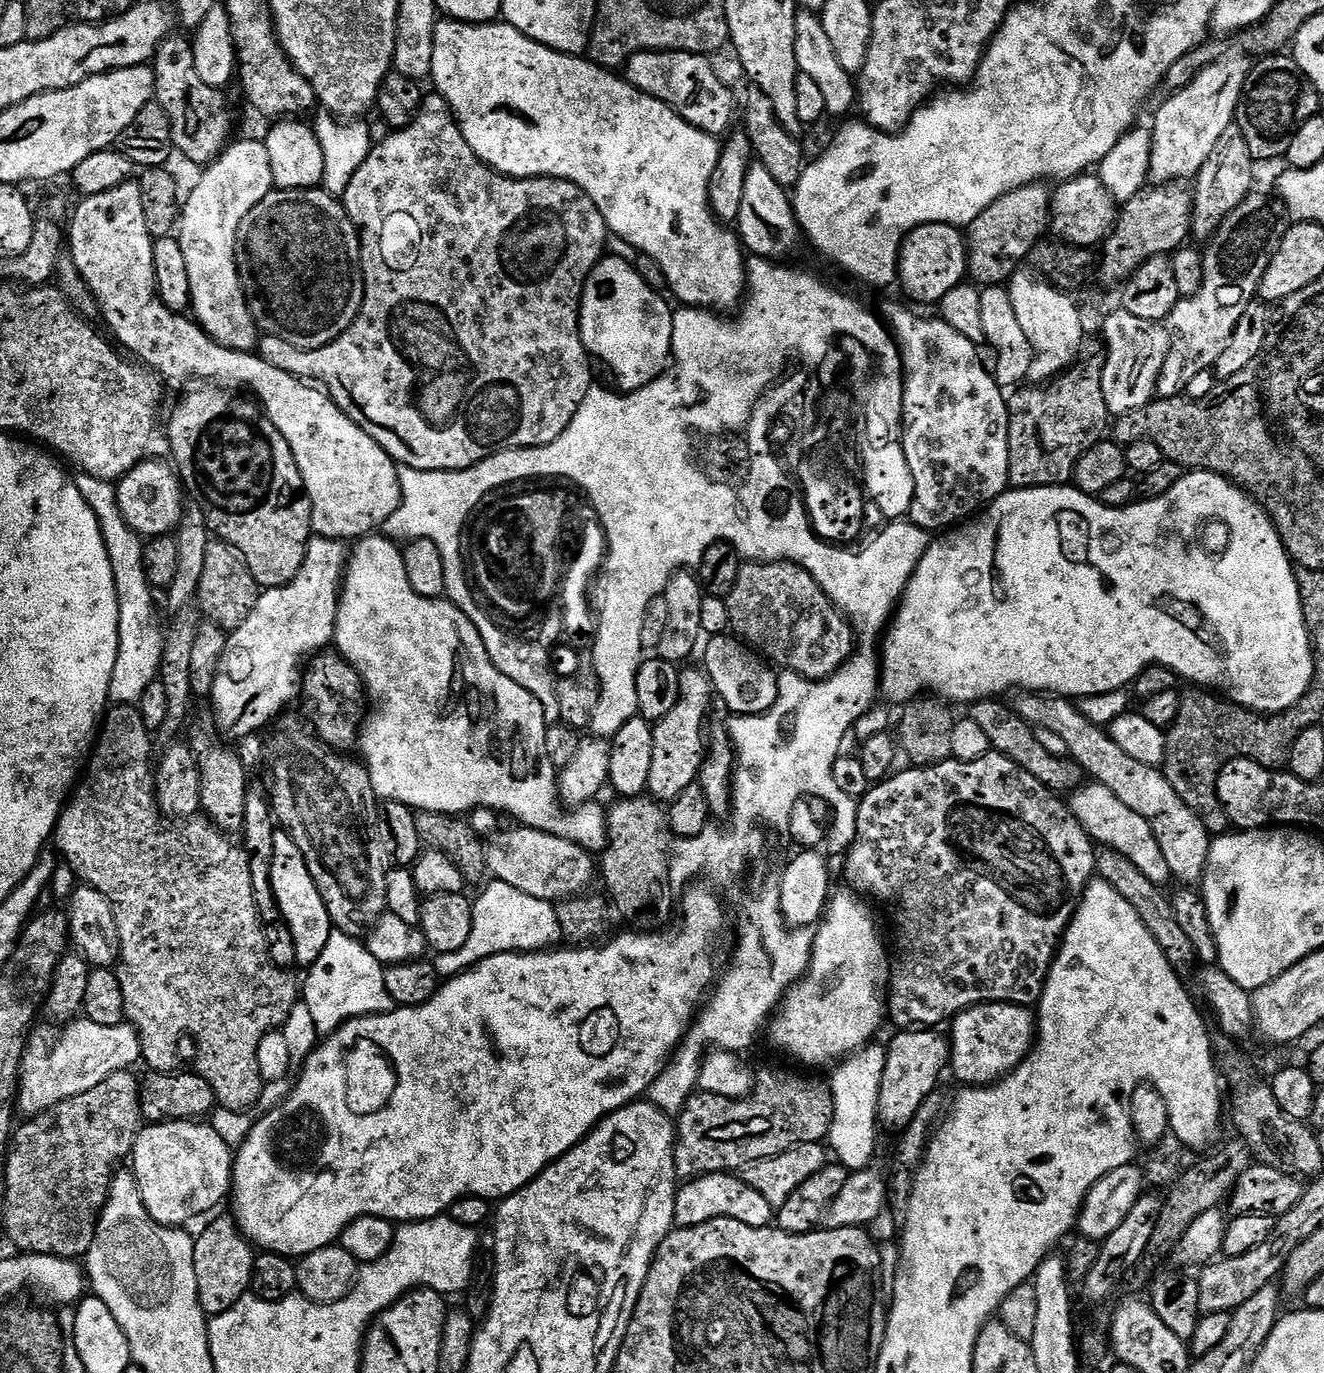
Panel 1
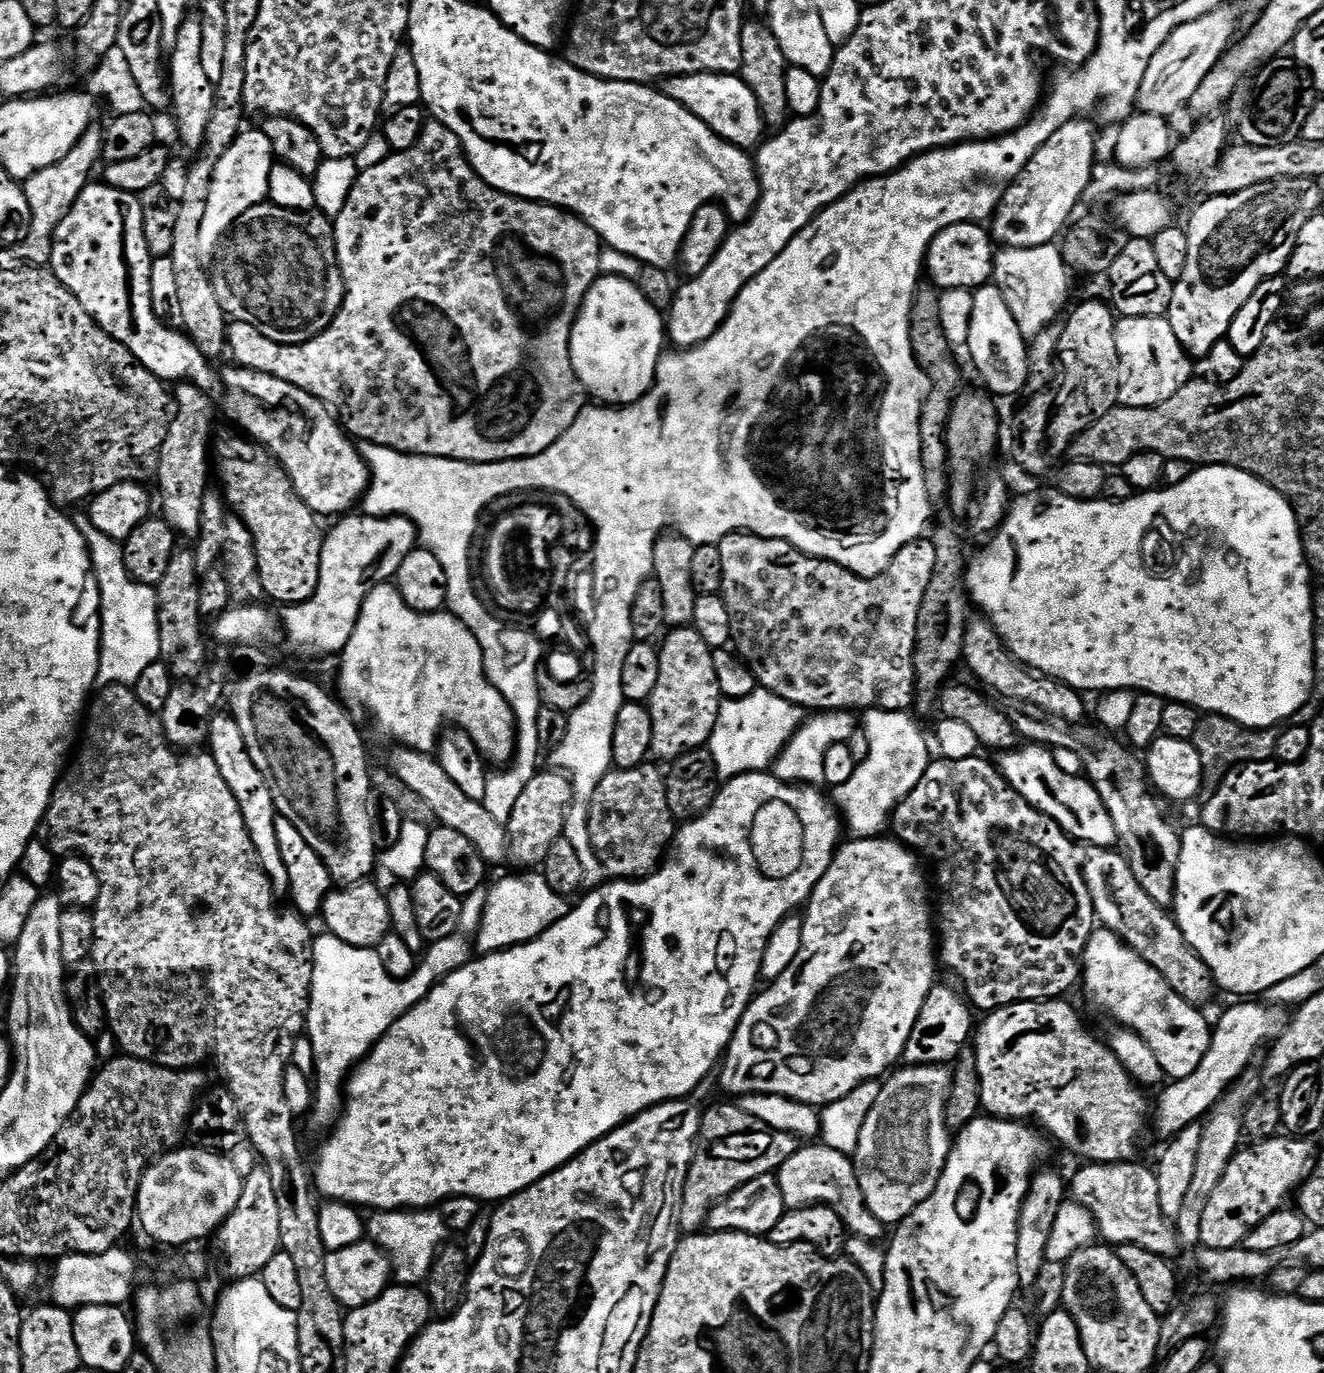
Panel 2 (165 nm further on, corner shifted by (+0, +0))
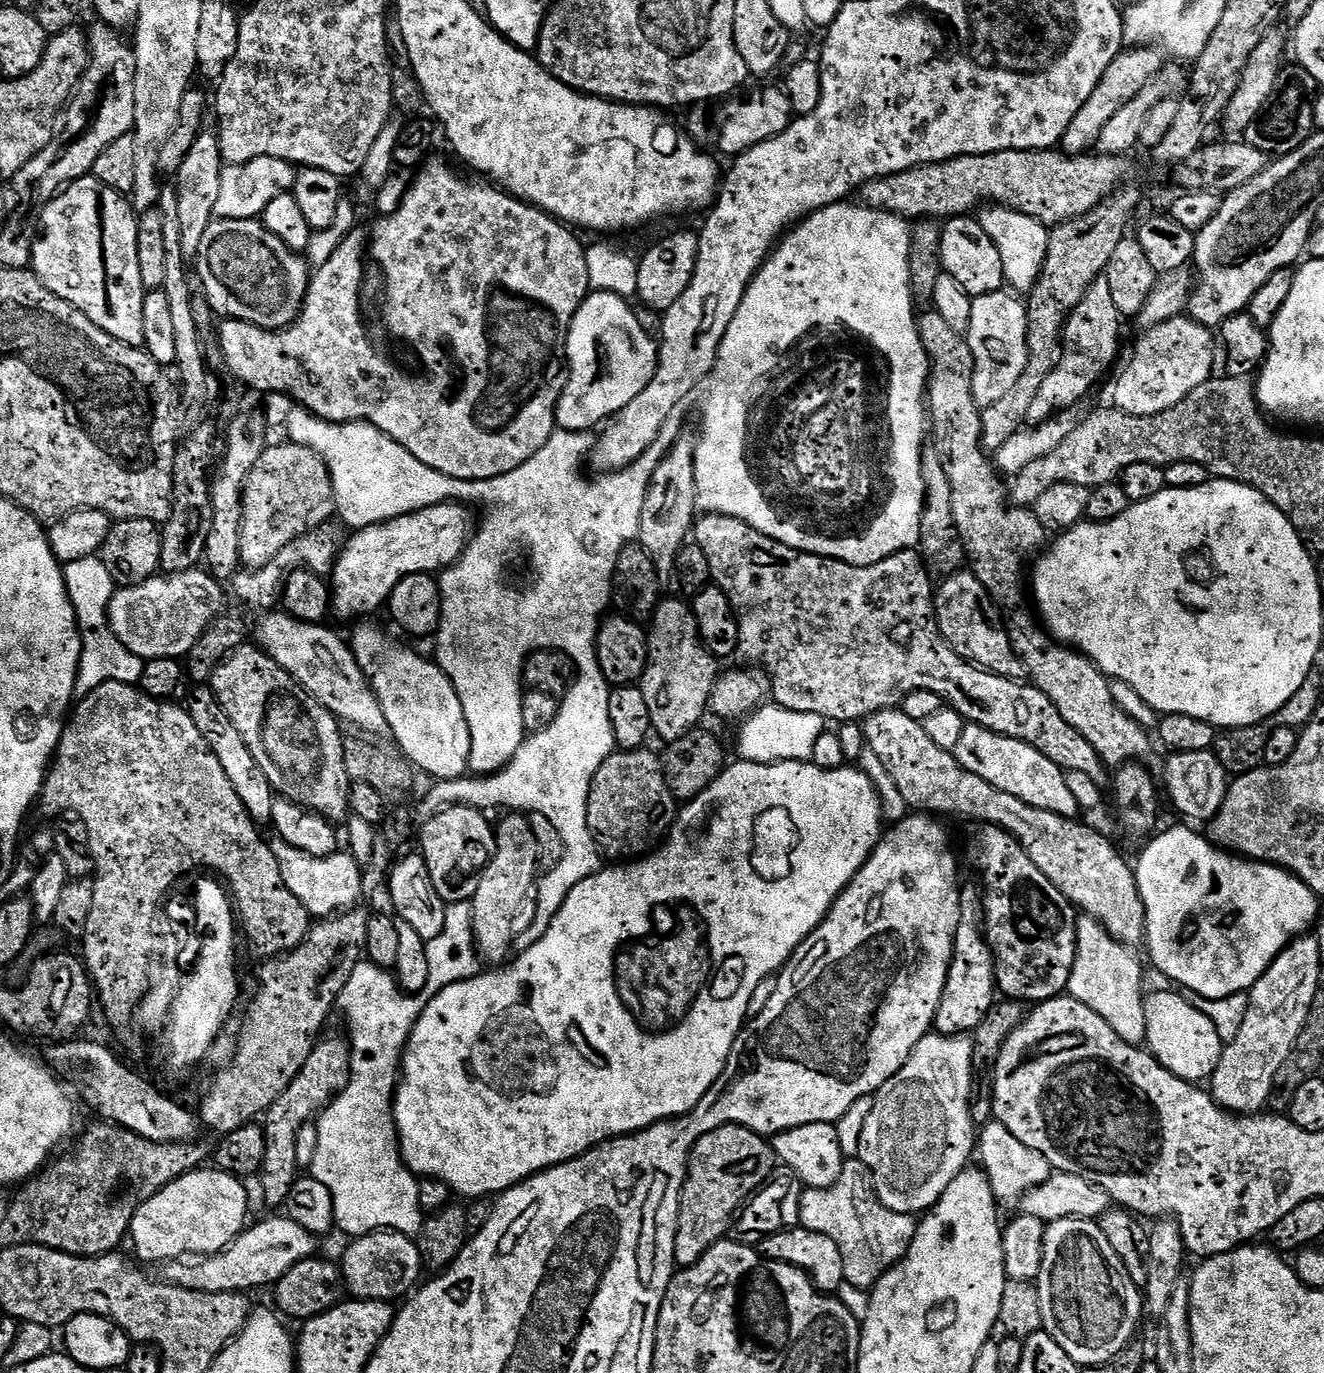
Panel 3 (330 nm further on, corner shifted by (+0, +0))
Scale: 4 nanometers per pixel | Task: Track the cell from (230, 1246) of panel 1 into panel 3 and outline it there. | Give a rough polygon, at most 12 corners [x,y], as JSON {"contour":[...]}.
{"contour":[[325,1035],[262,1117],[258,1188],[287,1205],[298,1130],[348,1085],[352,1049]]}

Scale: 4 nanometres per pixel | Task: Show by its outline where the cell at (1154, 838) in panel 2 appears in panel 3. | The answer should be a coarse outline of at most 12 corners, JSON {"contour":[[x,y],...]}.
{"contour":[[694,525],[776,706],[863,722],[930,690],[1101,786],[1031,682],[968,664],[919,551],[874,566]]}

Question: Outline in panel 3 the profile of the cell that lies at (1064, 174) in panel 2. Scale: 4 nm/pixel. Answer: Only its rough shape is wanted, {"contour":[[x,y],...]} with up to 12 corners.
{"contour":[[1156,46],[1110,62],[1064,134],[1069,157],[1097,147],[1106,122],[1164,67]]}

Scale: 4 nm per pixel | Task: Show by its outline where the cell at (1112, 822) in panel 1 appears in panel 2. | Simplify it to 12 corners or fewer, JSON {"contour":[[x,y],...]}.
{"contour":[[1043,746],[1001,752],[1006,782],[1081,845],[1115,849],[1114,821],[1084,776]]}

